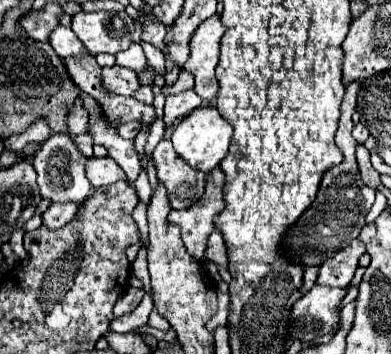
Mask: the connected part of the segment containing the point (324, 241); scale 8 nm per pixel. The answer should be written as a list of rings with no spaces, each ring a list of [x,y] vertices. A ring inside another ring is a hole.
[[[349,83],[345,89],[343,103],[341,103],[341,119],[339,119],[339,127],[335,133],[335,145],[343,153],[343,161],[339,165],[335,165],[333,169],[325,171],[313,205],[287,229],[287,233],[283,237],[283,245],[281,245],[283,253],[295,265],[299,265],[303,269],[319,267],[325,259],[333,257],[333,253],[337,253],[337,249],[345,249],[345,245],[349,245],[353,239],[357,239],[357,235],[365,223],[365,215],[369,213],[369,209],[375,201],[375,189],[367,187],[359,177],[357,161],[355,161],[357,141],[351,137],[351,131],[353,131],[351,115],[357,105],[357,91],[359,91],[359,83]]]

